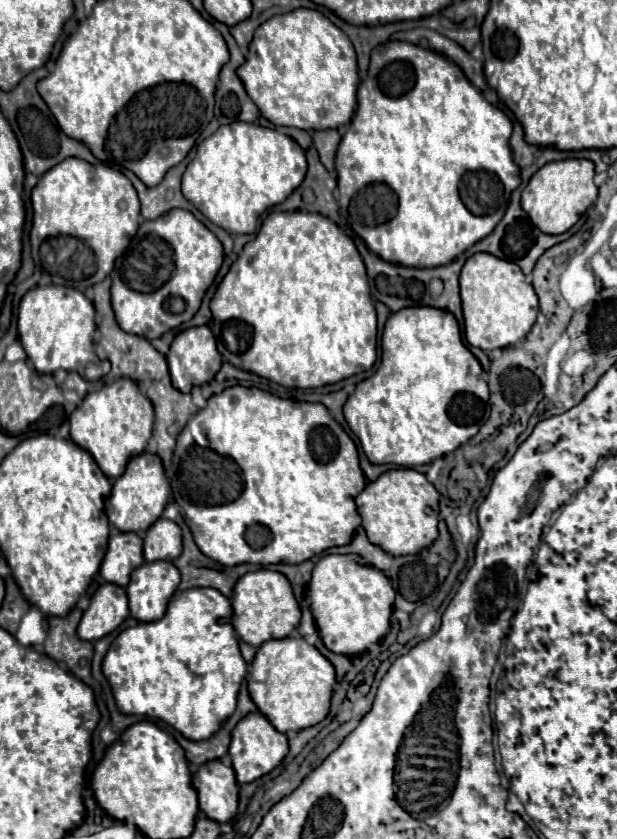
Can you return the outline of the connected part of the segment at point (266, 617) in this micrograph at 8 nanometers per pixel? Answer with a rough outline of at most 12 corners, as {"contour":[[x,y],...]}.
{"contour":[[256,570],[234,588],[232,624],[256,648],[290,636],[300,608],[284,574]]}

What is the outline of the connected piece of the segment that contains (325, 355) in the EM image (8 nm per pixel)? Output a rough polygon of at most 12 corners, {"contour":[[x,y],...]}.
{"contour":[[272,212],[210,308],[226,360],[286,388],[376,362],[330,218]]}

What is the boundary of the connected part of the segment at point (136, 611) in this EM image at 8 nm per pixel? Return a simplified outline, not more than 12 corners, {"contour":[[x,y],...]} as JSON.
{"contour":[[172,562],[132,572],[130,616],[160,620],[180,584]]}

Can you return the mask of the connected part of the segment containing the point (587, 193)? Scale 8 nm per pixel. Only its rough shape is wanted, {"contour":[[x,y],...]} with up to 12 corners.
{"contour":[[590,160],[542,166],[522,208],[546,234],[570,230],[598,196]]}

